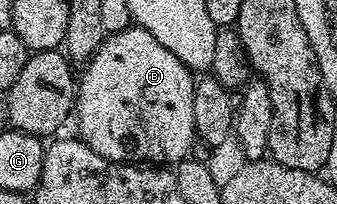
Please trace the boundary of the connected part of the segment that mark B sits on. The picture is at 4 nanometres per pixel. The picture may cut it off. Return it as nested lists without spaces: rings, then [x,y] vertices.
[[[135,25],[109,34],[104,44],[83,64],[82,71],[84,76],[79,76],[76,89],[74,119],[80,122],[79,138],[90,145],[94,153],[112,163],[137,165],[176,165],[189,158],[191,151],[188,150],[197,142],[194,125],[196,79],[188,66],[178,61],[158,37]]]

